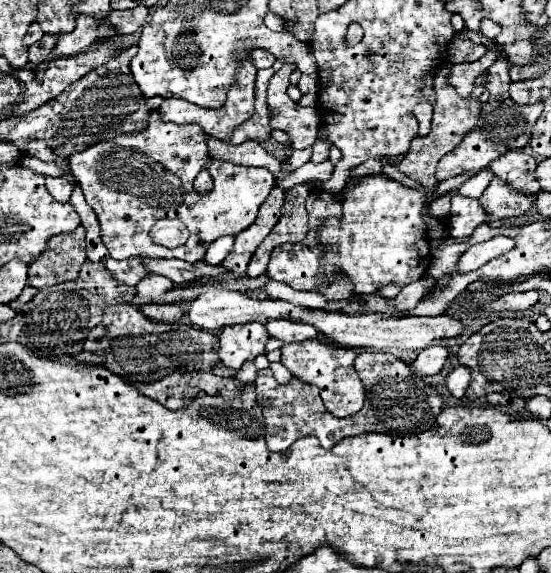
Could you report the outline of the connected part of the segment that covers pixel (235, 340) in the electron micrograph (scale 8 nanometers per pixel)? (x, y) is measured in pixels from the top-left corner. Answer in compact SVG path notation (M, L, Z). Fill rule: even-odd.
M260 322L224 326L218 356L228 368L238 370L246 360L254 360L258 354L264 354L266 340L268 332Z

